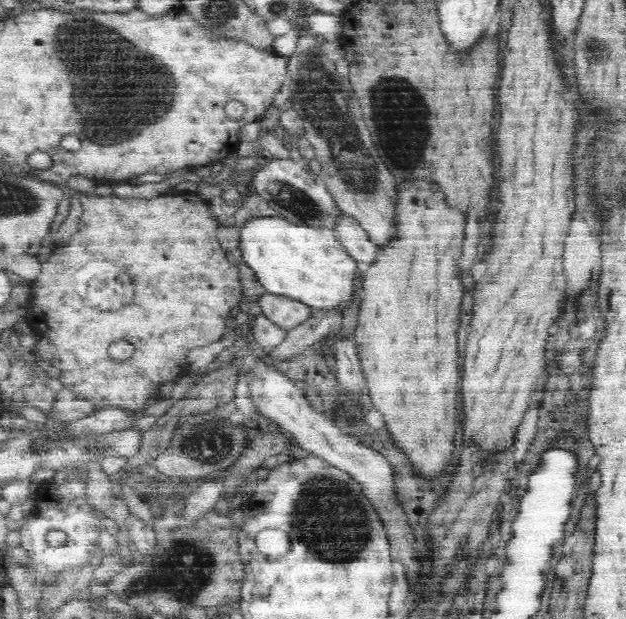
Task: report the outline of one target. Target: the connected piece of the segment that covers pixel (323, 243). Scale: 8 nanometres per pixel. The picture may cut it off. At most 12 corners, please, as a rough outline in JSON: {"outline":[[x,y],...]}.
{"outline":[[254,216],[238,249],[268,293],[314,309],[361,266],[325,226]]}

